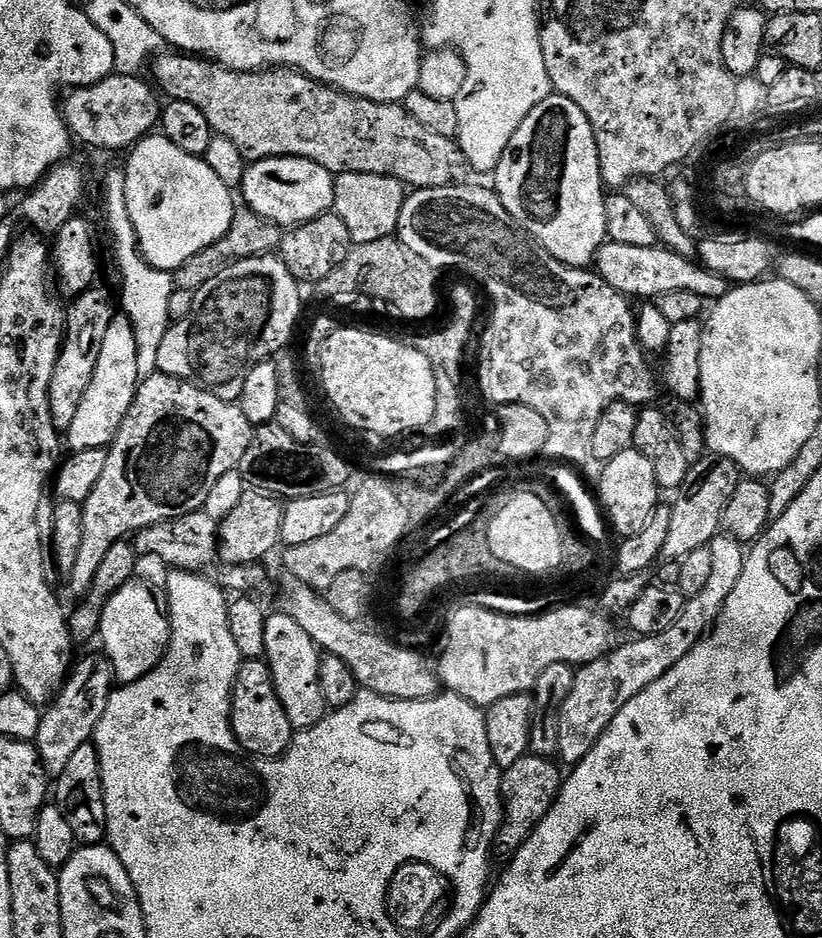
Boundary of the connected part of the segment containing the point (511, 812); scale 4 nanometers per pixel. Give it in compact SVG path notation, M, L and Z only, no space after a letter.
M529 754L518 758L514 766L503 769L500 778L500 797L504 800L504 818L500 829L496 831L494 845L495 859L500 859L501 865L506 866L512 861L514 854L518 854L522 846L526 846L538 822L546 818L550 806L556 800L556 795L560 793L562 771L560 772L559 767L561 768L561 765L555 759Z

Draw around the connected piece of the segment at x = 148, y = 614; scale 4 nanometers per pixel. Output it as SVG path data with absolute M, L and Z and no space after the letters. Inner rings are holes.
M139 580L128 583L108 599L98 636L119 683L132 684L144 677L164 657L169 646L171 620L168 617L167 593L163 589L153 590Z

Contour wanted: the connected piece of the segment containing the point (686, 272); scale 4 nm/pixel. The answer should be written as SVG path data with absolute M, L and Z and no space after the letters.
M605 242L596 255L594 271L601 280L614 286L614 290L622 295L629 298L641 296L641 301L644 302L655 301L662 294L671 294L678 290L690 290L690 294L698 294L701 301L715 302L722 299L730 287L726 278L663 246L622 246Z

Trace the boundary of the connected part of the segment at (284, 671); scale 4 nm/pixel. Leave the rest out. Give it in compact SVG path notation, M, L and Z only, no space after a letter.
M287 611L269 615L266 622L266 650L264 656L268 662L268 669L272 671L272 681L278 690L278 698L286 710L286 718L290 718L293 729L303 730L313 728L324 721L329 711L324 701L322 686L320 685L320 658L321 651L316 643L298 626L293 616Z

